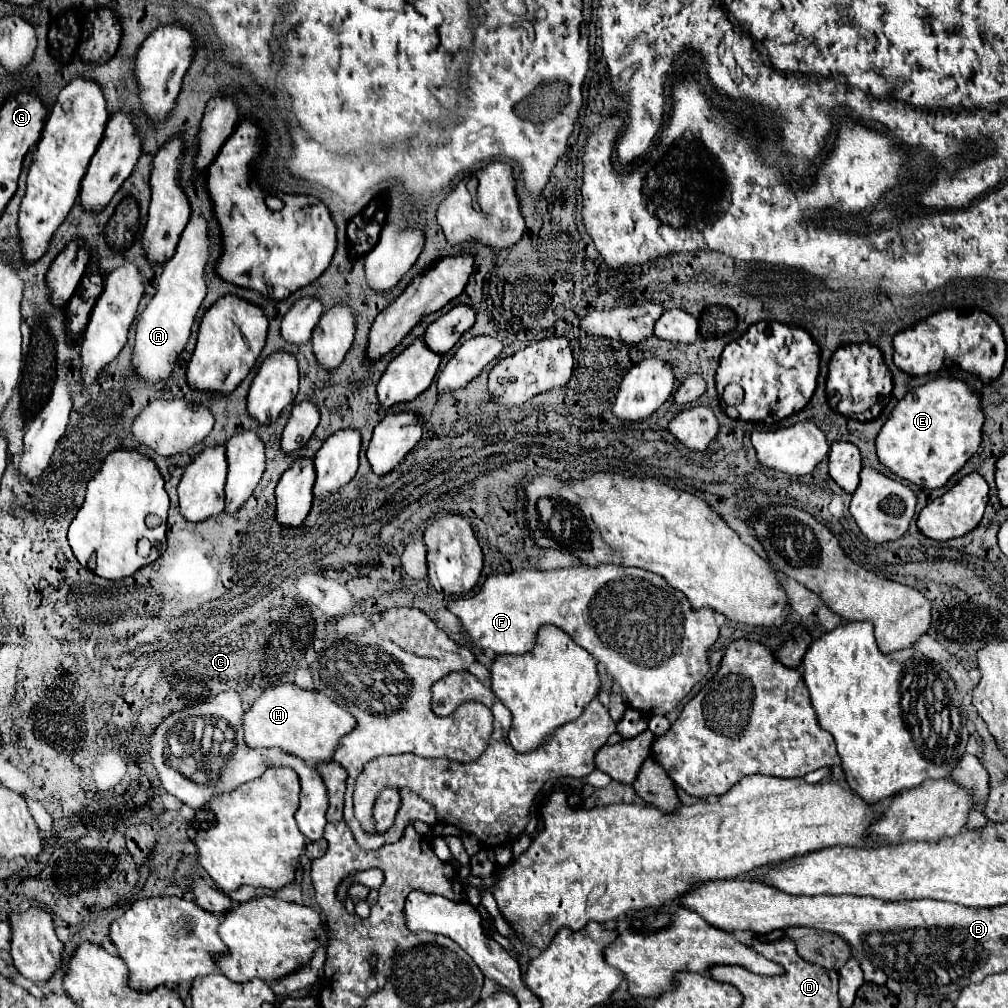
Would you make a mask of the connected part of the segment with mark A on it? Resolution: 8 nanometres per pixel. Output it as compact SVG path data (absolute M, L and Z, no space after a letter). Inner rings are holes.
M192 211L186 229L180 235L176 253L172 255L172 259L166 261L164 271L158 279L158 291L154 299L148 303L148 307L142 311L140 321L136 325L136 349L132 357L132 367L136 367L138 375L144 377L146 383L166 379L178 355L186 347L196 311L208 293L204 279L208 259L210 259L208 221L198 211Z

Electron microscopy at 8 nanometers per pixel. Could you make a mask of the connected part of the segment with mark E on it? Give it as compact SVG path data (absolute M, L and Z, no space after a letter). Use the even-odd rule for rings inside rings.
M936 377L906 393L876 439L878 459L898 477L924 489L938 489L958 473L982 443L984 413L980 397L958 377Z

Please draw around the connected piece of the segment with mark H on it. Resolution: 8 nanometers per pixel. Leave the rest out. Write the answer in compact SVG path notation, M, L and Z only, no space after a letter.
M282 683L266 689L250 707L244 711L242 729L244 741L250 747L278 747L290 755L300 757L308 765L318 765L330 761L338 741L350 729L354 729L356 719L330 701L324 693L300 689L294 683Z

